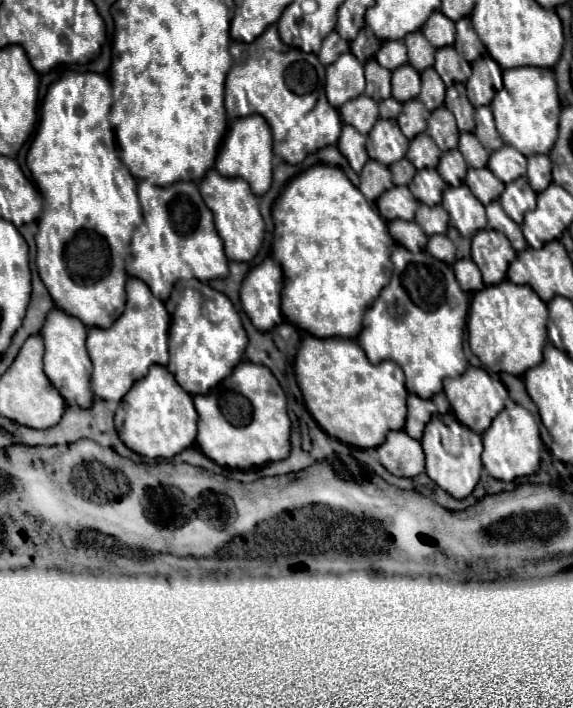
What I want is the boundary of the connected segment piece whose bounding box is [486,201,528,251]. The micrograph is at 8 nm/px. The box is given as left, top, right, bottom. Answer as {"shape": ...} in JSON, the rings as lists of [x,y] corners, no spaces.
{"shape":[[[494,201],[494,203],[490,203],[490,205],[486,207],[486,215],[488,215],[488,227],[494,227],[496,231],[502,231],[502,233],[510,239],[510,243],[512,243],[512,247],[514,247],[516,251],[524,251],[524,249],[528,247],[528,243],[526,243],[526,239],[524,239],[524,235],[522,235],[520,225],[516,225],[516,223],[504,213],[504,209],[500,207],[498,201]]]}

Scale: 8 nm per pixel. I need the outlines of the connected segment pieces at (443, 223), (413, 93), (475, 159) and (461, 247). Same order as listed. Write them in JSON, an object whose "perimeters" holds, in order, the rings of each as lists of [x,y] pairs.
{"perimeters":[[[[420,205],[416,211],[416,223],[426,231],[426,235],[446,233],[448,229],[448,213],[442,205]]],[[[402,65],[392,71],[392,97],[400,103],[416,99],[420,93],[420,73],[410,65]]],[[[462,133],[458,149],[462,151],[462,155],[470,167],[486,167],[490,153],[480,145],[480,141],[476,139],[474,133]]],[[[450,227],[446,235],[456,245],[456,259],[468,259],[470,257],[470,239],[462,237],[454,227]]]]}

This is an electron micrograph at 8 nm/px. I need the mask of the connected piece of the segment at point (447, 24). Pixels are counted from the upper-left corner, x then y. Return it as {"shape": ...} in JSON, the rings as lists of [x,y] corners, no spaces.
{"shape":[[[434,11],[428,17],[426,25],[422,27],[422,33],[438,49],[438,47],[446,47],[446,45],[454,43],[456,29],[454,29],[454,21],[452,19],[446,19],[446,15],[442,15],[440,11]]]}

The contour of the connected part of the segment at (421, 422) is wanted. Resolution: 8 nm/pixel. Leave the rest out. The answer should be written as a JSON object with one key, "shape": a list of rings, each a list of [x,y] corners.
{"shape":[[[410,395],[408,397],[408,419],[406,419],[404,431],[414,439],[422,439],[424,427],[430,421],[434,411],[436,411],[436,407],[432,401],[420,399],[418,395]]]}

